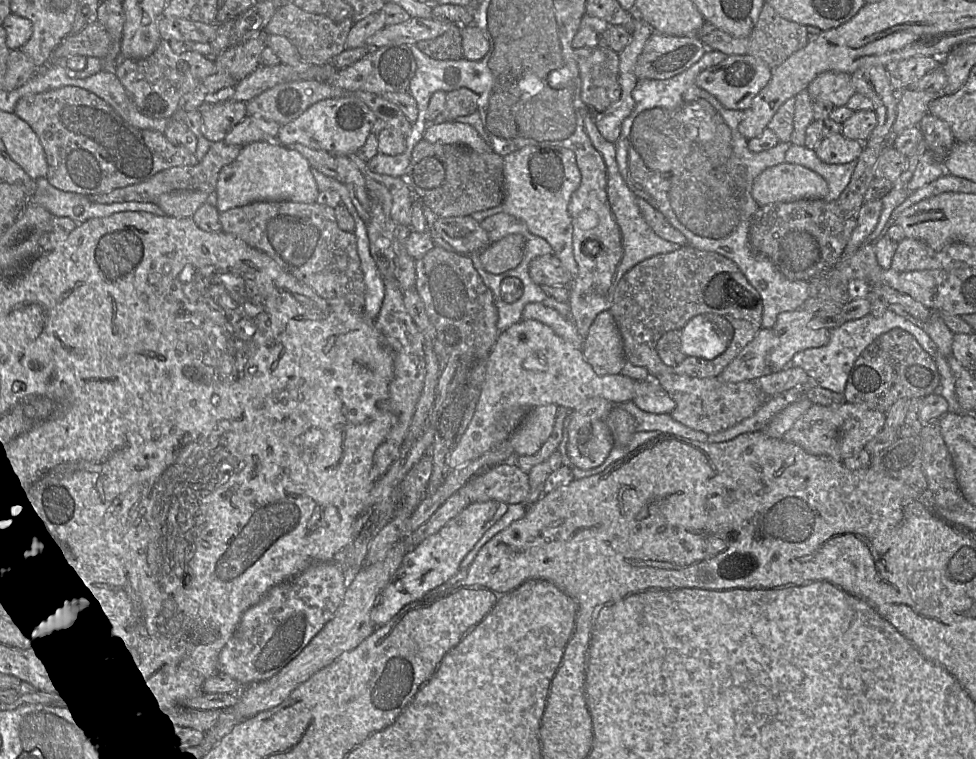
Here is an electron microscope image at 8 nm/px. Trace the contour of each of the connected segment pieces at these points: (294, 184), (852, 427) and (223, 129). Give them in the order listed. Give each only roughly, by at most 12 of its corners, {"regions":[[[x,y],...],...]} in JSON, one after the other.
{"regions":[[[279,141],[221,169],[216,208],[314,203],[310,164]],[[813,404],[781,439],[843,462],[885,425],[862,405]],[[208,101],[202,135],[223,141],[247,115],[246,104]]]}

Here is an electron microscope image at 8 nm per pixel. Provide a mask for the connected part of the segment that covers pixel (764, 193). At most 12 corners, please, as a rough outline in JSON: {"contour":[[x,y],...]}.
{"contour":[[783,162],[752,185],[759,206],[824,199],[828,183]]}

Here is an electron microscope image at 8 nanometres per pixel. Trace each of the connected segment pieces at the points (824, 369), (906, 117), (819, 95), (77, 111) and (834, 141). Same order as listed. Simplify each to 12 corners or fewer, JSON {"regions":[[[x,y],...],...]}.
{"regions":[[[892,310],[831,329],[826,345],[791,365],[813,385],[842,394],[850,370],[878,336],[900,328],[933,359],[925,331]],[[898,93],[892,137],[918,126],[938,93]],[[851,74],[816,76],[807,91],[814,102],[845,106],[856,93]],[[77,86],[24,96],[46,178],[84,196],[194,166]],[[841,133],[825,138],[815,152],[824,163],[858,159],[863,145]]]}

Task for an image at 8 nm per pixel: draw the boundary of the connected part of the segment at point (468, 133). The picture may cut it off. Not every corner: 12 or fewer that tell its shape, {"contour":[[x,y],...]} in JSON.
{"contour":[[446,121],[427,128],[431,143],[462,144],[492,152],[469,124]]}

